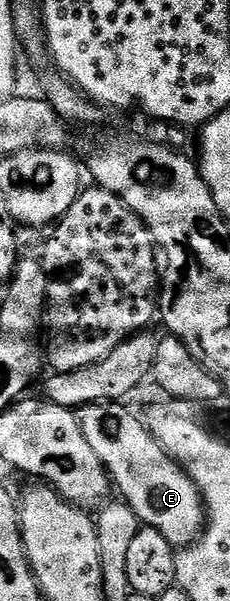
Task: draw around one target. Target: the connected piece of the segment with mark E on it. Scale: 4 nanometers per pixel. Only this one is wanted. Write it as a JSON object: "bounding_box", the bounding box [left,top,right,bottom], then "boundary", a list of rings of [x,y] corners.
{"bounding_box":[77,401,206,547],"boundary":[[[101,401],[95,405],[83,405],[77,410],[80,431],[84,431],[84,439],[92,446],[92,451],[104,463],[115,490],[120,492],[121,500],[130,505],[143,526],[160,531],[168,543],[175,547],[191,545],[202,536],[206,528],[206,504],[202,501],[199,489],[182,466],[160,446],[159,441],[151,435],[145,422],[136,414],[129,413],[125,404],[113,401]]]}

